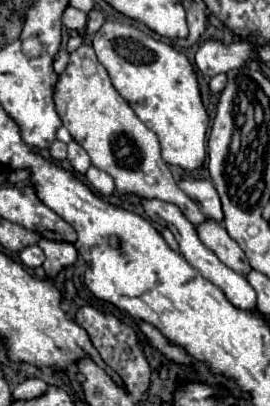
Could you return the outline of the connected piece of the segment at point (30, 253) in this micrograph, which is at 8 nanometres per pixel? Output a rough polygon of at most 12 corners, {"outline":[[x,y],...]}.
{"outline":[[38,245],[20,251],[26,267],[34,269],[44,263],[44,253]]}

